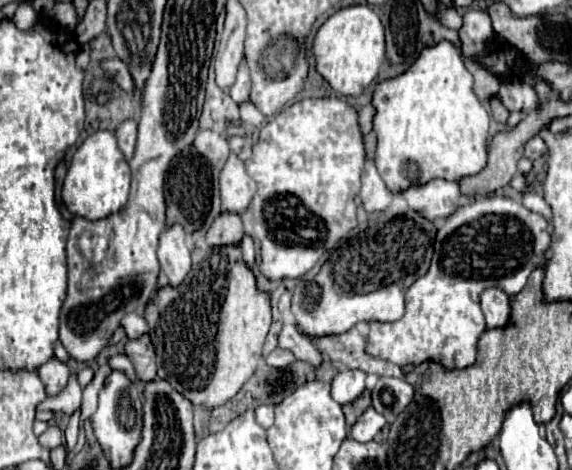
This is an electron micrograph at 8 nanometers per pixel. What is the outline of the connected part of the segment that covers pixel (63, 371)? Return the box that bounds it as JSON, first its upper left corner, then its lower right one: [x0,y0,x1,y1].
[37,359,69,397]

